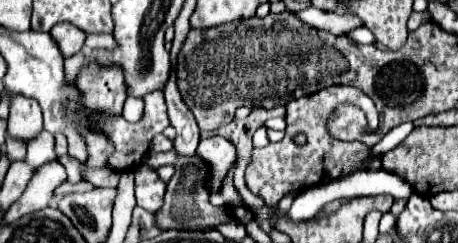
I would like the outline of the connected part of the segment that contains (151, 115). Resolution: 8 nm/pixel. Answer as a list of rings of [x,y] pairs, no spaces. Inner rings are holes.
[[[150,92],[148,96],[144,96],[144,104],[146,108],[138,122],[128,122],[124,116],[96,116],[96,120],[92,120],[92,128],[96,128],[96,132],[108,132],[108,140],[112,140],[114,152],[112,156],[108,156],[106,166],[116,172],[136,170],[144,162],[144,156],[150,150],[150,140],[170,126],[162,92]]]

